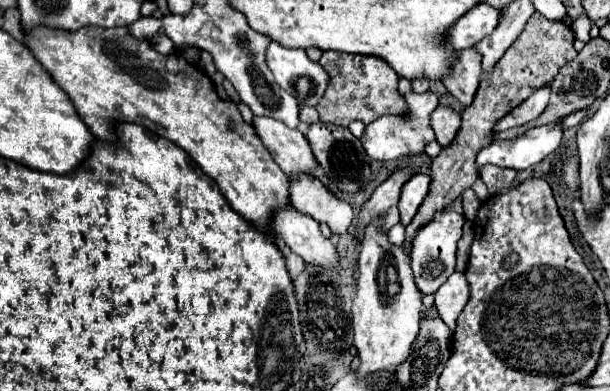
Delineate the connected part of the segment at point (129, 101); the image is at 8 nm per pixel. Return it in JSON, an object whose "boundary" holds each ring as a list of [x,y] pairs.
{"boundary":[[[37,25],[33,29],[23,31],[25,45],[33,53],[33,57],[49,71],[53,81],[67,93],[73,101],[81,121],[89,127],[93,137],[103,141],[113,141],[113,125],[121,121],[137,123],[147,127],[149,131],[165,137],[185,149],[197,165],[217,181],[221,193],[231,203],[231,207],[241,213],[245,219],[253,221],[259,229],[269,231],[271,211],[289,201],[289,181],[287,175],[273,161],[271,153],[261,145],[253,125],[245,123],[237,105],[233,101],[219,99],[213,81],[195,65],[191,65],[177,49],[169,55],[161,55],[153,49],[149,41],[135,39],[127,27],[121,29],[101,29],[101,27],[83,27],[79,31],[61,31],[51,29],[47,25]]]}

